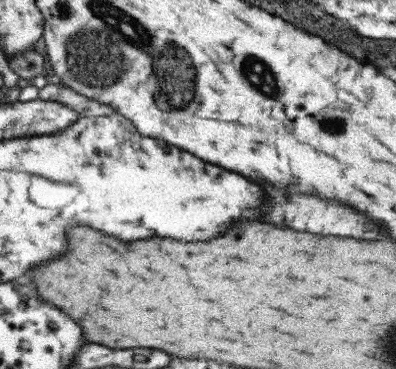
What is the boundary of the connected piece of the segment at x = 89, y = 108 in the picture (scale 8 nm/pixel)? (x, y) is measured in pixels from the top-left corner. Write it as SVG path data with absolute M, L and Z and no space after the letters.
M47 84L42 89L34 91L35 97L41 100L57 101L65 107L78 113L78 117L88 116L108 116L113 114L113 109L109 105L87 99L84 95L79 95L73 90L60 84Z

